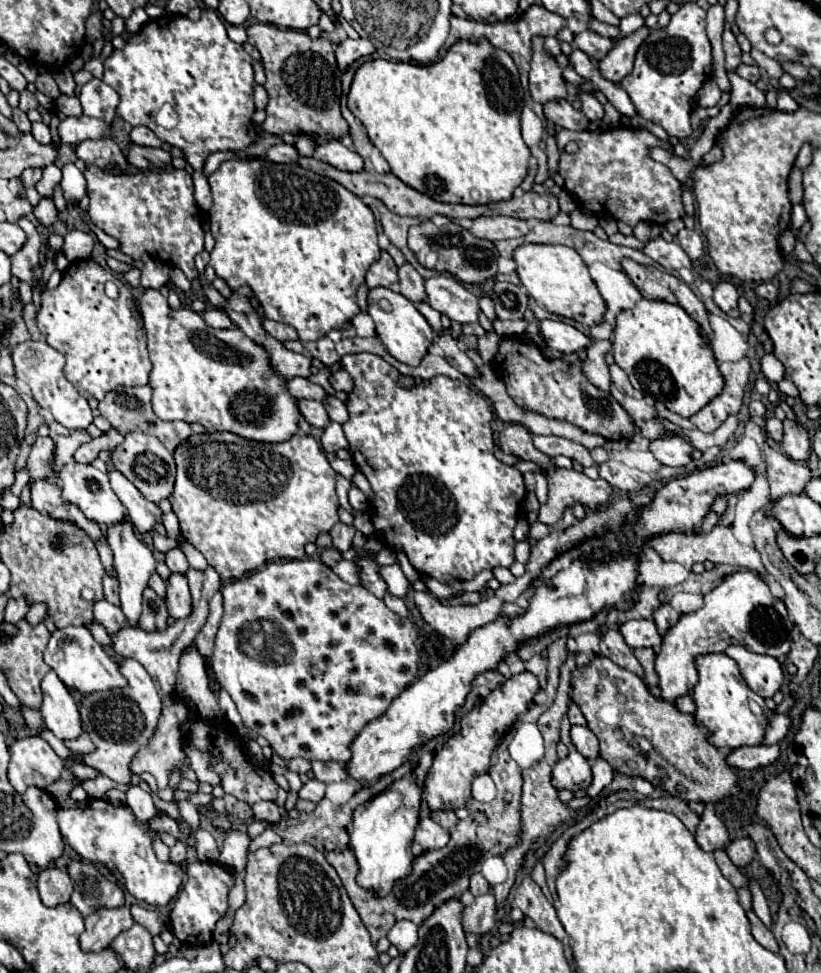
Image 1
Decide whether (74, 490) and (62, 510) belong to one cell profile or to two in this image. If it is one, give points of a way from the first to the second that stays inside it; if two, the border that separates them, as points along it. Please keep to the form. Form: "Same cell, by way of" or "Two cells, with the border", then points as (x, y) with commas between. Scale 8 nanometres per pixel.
Two cells, with the border (58, 484), (61, 488), (62, 498), (65, 501), (76, 505), (88, 520), (94, 521), (103, 528)

